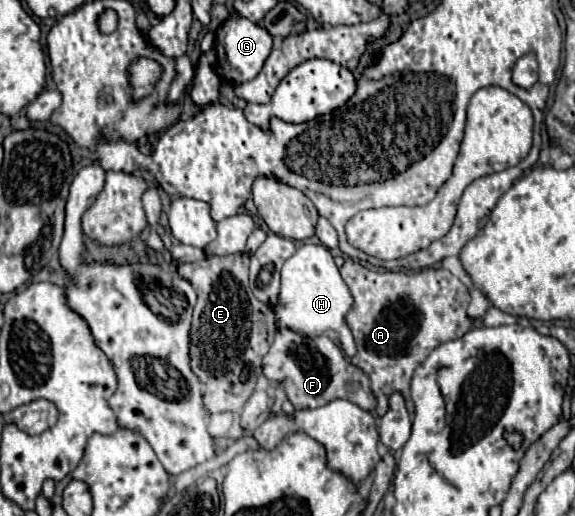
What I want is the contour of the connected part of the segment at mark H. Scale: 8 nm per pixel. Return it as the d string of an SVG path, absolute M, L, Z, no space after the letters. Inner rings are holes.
M302 244L292 258L288 258L281 270L280 300L274 306L276 322L306 338L316 338L324 332L334 332L339 339L339 345L350 358L357 353L352 330L344 322L348 310L352 308L352 294L346 282L340 276L338 266L334 264L332 254L322 244Z

